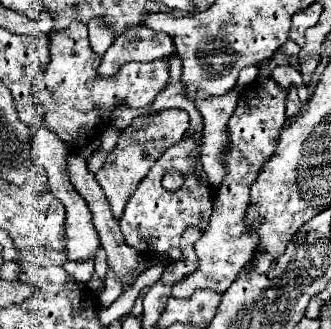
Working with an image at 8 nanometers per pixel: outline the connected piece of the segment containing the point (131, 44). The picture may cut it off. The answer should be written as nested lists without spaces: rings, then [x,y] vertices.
[[[133,25],[115,37],[113,45],[103,55],[99,71],[101,75],[113,75],[123,61],[161,59],[161,55],[171,55],[173,51],[173,39],[167,33],[155,33],[145,25]]]

